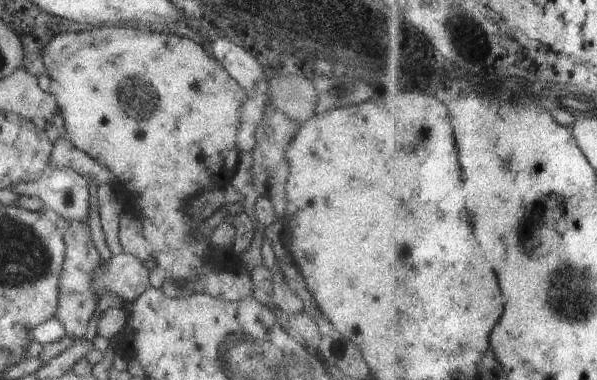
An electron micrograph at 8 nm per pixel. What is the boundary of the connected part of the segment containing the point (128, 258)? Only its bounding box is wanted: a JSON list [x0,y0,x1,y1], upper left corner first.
[92,253,149,303]

